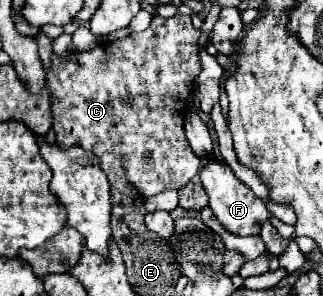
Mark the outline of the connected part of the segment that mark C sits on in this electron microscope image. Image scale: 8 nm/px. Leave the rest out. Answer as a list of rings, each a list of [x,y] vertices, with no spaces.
[[[153,17],[151,25],[141,33],[131,33],[113,43],[105,43],[85,53],[71,53],[69,59],[53,55],[47,73],[47,87],[53,95],[53,129],[61,147],[79,143],[85,151],[101,157],[107,151],[127,155],[127,179],[143,197],[157,195],[167,189],[181,189],[195,179],[201,159],[193,153],[185,131],[183,117],[193,91],[193,79],[201,71],[197,57],[199,31],[191,25],[191,17]]]

